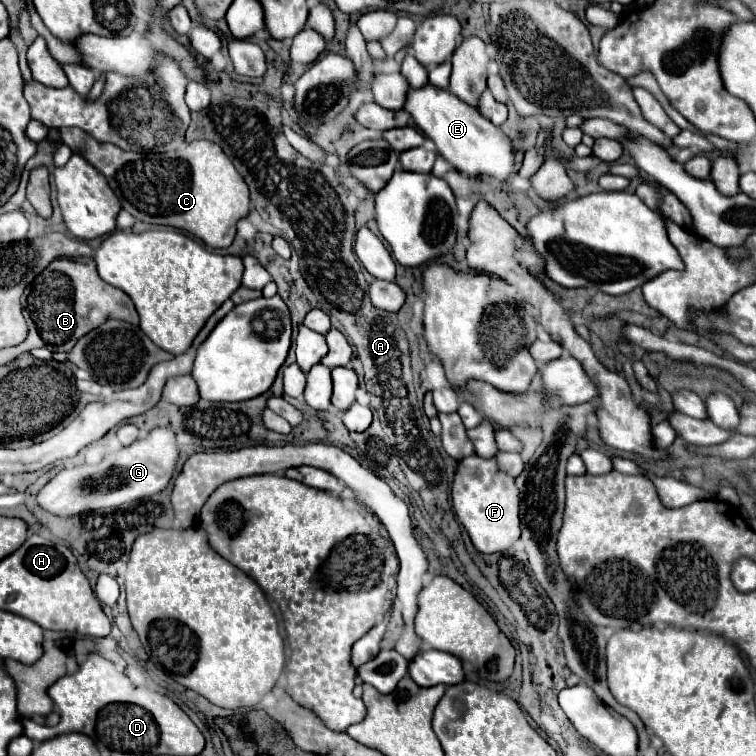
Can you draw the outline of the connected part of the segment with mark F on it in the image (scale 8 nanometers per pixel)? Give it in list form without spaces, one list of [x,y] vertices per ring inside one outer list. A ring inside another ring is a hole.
[[[479,455],[465,457],[459,461],[455,481],[453,481],[453,511],[459,523],[469,533],[475,549],[479,553],[499,553],[507,551],[521,535],[521,521],[519,521],[519,491],[515,481],[499,471],[497,461],[481,459]]]

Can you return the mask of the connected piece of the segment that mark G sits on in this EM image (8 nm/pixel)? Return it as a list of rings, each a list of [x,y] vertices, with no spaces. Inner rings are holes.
[[[155,427],[147,433],[145,439],[139,439],[127,447],[121,447],[115,453],[103,457],[97,465],[79,465],[59,471],[39,493],[37,503],[41,509],[57,517],[73,517],[81,513],[111,513],[119,511],[125,505],[151,497],[167,487],[177,465],[179,449],[175,433],[169,427]]]

